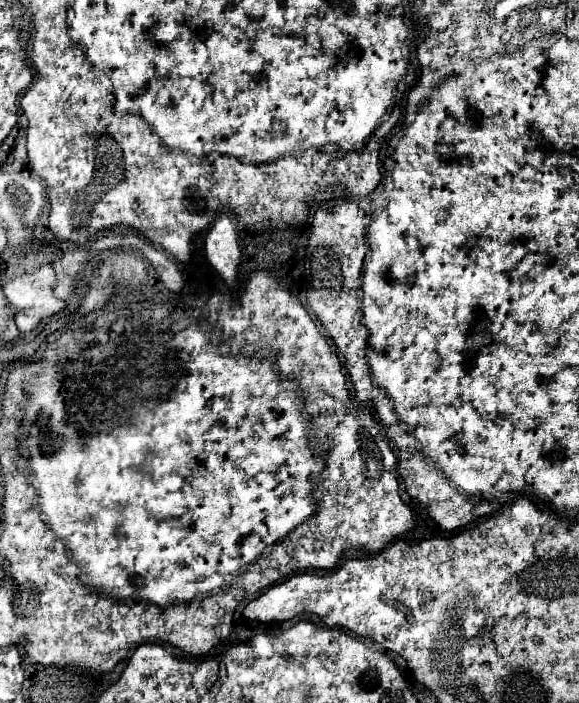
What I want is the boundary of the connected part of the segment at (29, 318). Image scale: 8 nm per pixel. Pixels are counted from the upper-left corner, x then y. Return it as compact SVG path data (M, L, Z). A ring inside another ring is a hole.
M49 264L31 274L15 276L1 286L9 304L17 308L15 322L23 334L35 330L43 318L55 316L67 306L53 294L55 272Z

